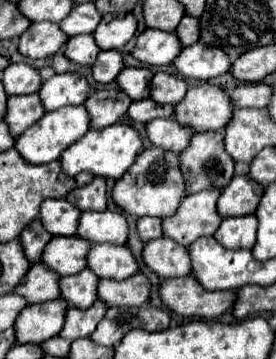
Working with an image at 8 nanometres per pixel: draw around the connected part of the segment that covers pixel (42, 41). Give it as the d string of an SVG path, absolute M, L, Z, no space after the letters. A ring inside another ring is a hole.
M31 23L31 27L19 39L19 51L31 59L43 59L55 55L65 47L65 35L57 23Z

